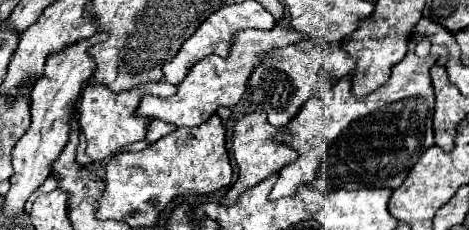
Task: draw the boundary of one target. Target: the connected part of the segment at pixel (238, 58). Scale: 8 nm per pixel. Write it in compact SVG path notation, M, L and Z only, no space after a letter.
M277 24L275 28L263 32L263 30L243 30L235 36L233 48L229 52L227 58L221 56L207 56L203 60L199 60L191 72L187 74L187 78L177 86L177 94L171 98L155 98L155 96L145 96L139 104L139 114L141 116L151 116L151 118L159 118L163 122L171 122L175 126L199 126L205 120L209 120L219 106L225 108L233 108L241 96L247 90L247 80L253 74L253 70L261 64L261 56L269 50L275 48L287 48L295 42L301 42L305 36L293 28L281 26Z

